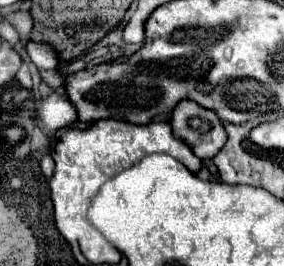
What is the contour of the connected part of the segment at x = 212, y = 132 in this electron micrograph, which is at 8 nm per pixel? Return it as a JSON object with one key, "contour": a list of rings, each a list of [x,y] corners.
{"contour":[[[182,100],[172,112],[172,134],[184,140],[202,158],[214,158],[226,144],[226,132],[218,116],[192,100]]]}

